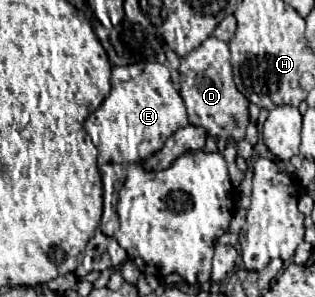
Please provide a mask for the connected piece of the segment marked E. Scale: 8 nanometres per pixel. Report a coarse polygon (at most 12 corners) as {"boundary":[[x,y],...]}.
{"boundary":[[161,63],[113,69],[85,121],[103,163],[137,163],[187,125]]}

